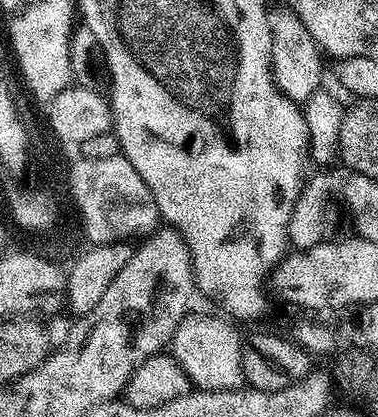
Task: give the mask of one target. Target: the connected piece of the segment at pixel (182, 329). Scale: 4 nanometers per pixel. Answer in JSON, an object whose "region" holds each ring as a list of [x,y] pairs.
{"region":[[[190,313],[173,336],[171,356],[183,368],[190,383],[199,390],[235,390],[245,382],[243,338],[241,342],[241,334],[233,327],[236,325],[232,321],[221,318]]]}

